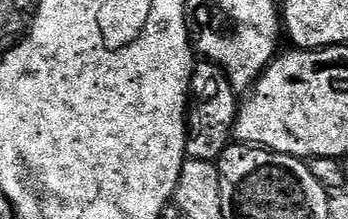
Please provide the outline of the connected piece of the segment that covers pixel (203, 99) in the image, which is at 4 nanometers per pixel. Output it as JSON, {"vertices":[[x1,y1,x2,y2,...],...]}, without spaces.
{"vertices":[[199,60,195,63,195,71,191,77,191,97,187,111,187,156,193,160,205,160,218,163,220,156,227,146,232,145,235,132,235,118,239,114,240,99,235,99,237,93,229,75,219,65,208,60]]}

